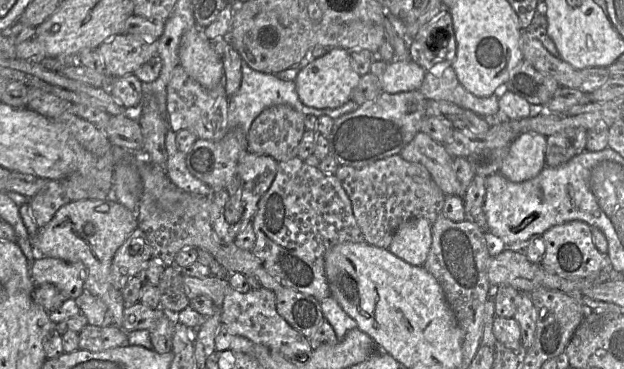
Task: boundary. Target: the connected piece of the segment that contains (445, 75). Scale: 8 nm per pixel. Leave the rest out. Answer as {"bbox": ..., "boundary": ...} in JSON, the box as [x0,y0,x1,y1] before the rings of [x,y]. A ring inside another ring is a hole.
{"bbox":[419,66,499,117],"boundary":[[[451,66],[427,72],[419,91],[427,100],[451,102],[481,117],[496,116],[499,112],[497,95],[475,96],[459,82]]]}

